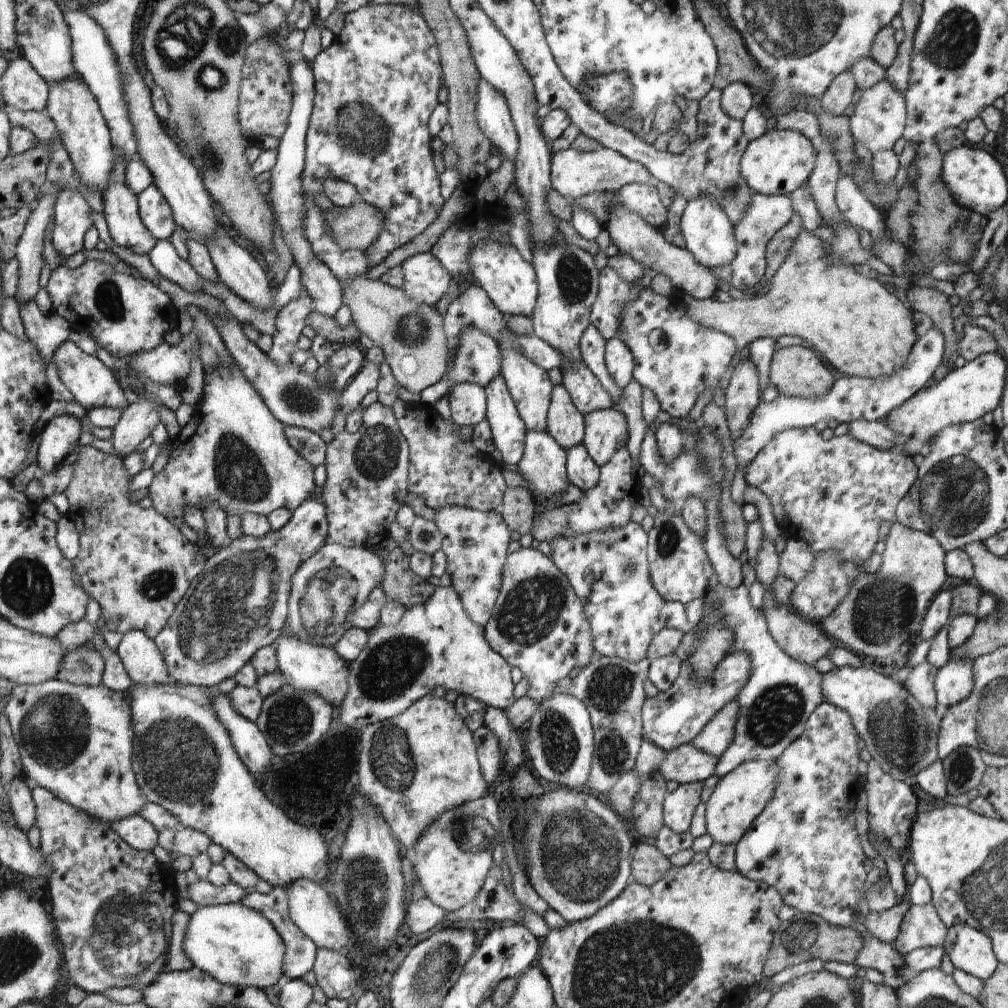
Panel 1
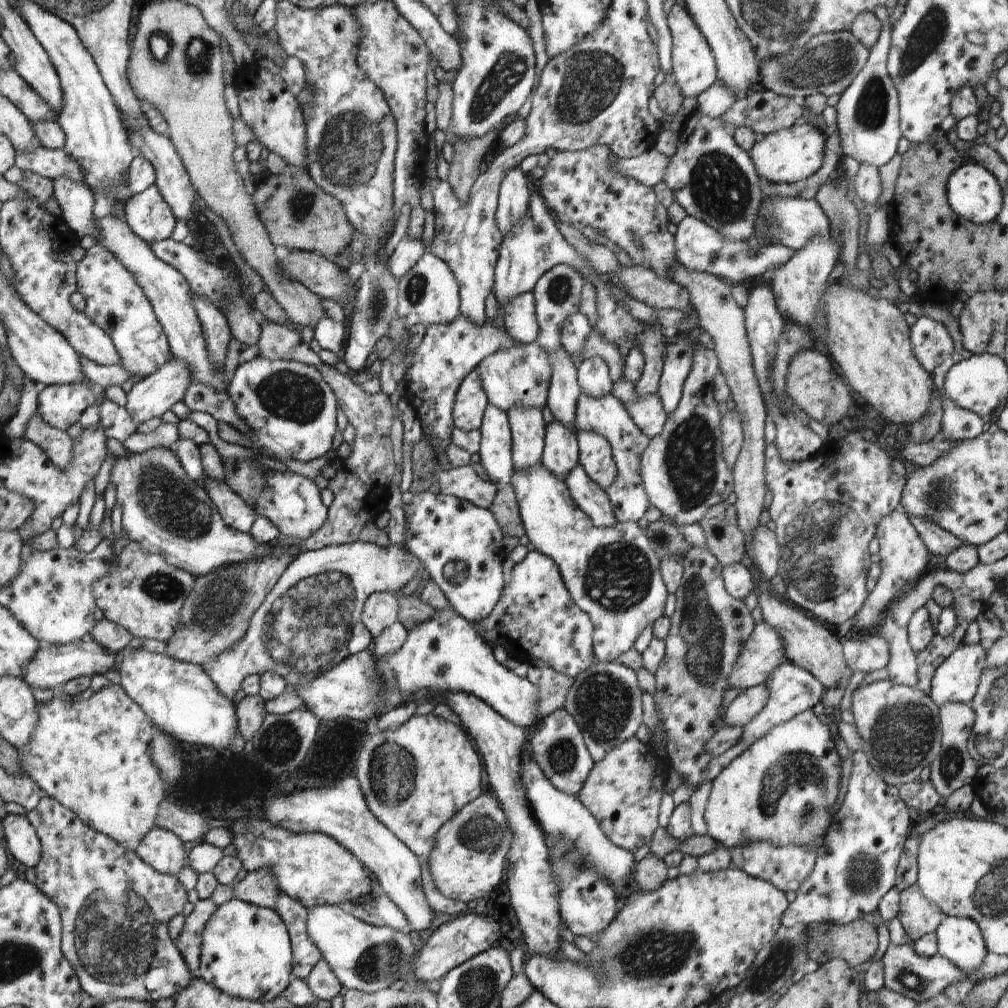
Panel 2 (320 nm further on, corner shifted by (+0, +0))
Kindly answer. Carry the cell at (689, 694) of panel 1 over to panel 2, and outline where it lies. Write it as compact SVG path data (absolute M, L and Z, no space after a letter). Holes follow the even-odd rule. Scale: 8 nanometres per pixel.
M764 620L755 624L755 630L752 631L751 638L747 640L747 644L743 648L743 652L739 656L735 668L730 674L732 688L749 689L750 687L764 683L768 675L785 660L787 660L785 648L778 631Z

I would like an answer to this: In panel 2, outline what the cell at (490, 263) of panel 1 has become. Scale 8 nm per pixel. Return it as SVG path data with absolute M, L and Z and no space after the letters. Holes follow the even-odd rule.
M533 292L524 293L503 308L505 329L516 343L534 343L539 336L539 321L535 313Z

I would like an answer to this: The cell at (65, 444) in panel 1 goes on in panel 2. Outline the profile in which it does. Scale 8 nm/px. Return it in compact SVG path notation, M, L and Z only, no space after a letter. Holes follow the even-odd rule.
M88 381L48 385L39 392L37 413L45 423L66 431L88 406L99 402L97 394L98 389Z

